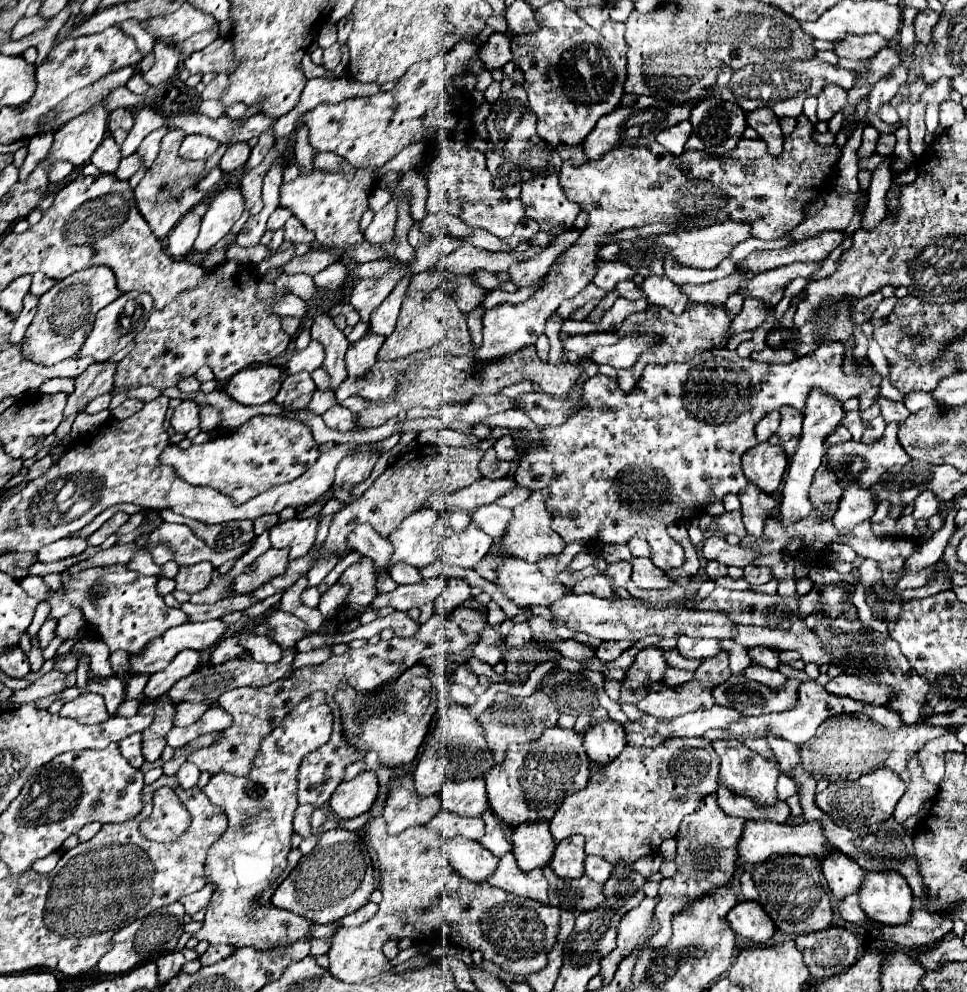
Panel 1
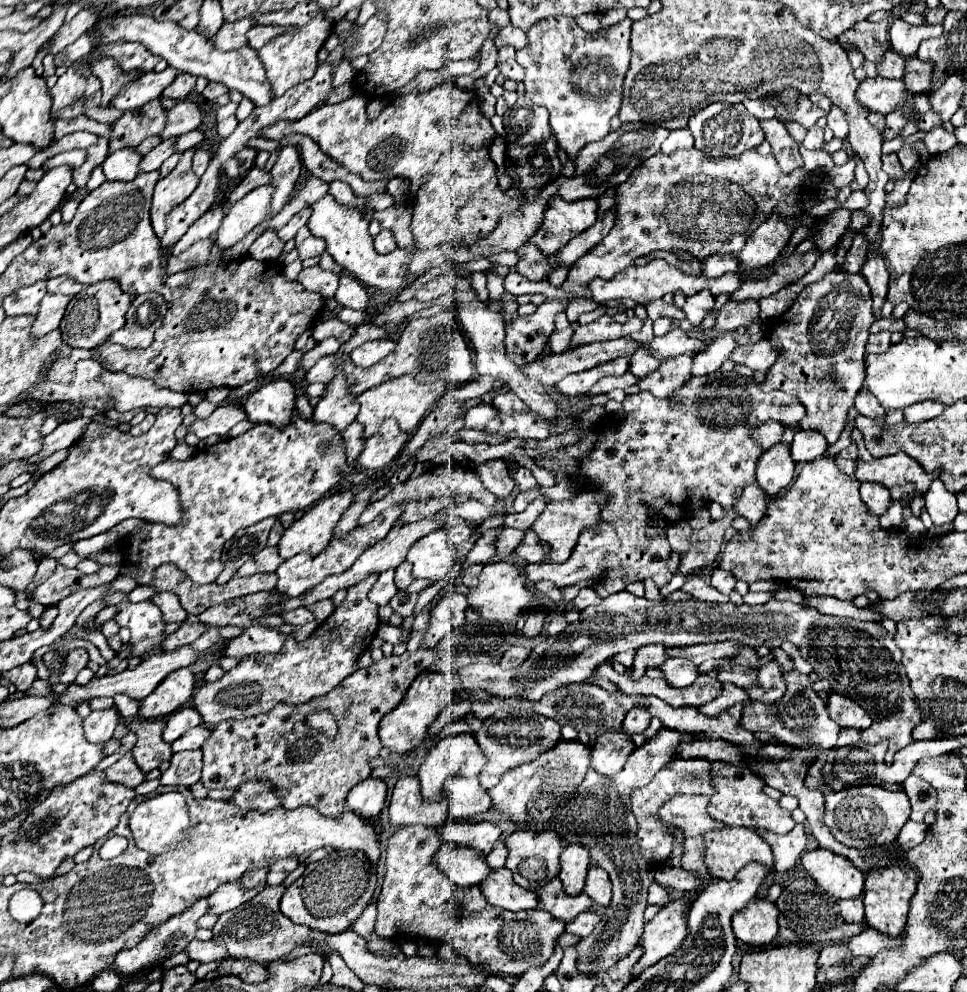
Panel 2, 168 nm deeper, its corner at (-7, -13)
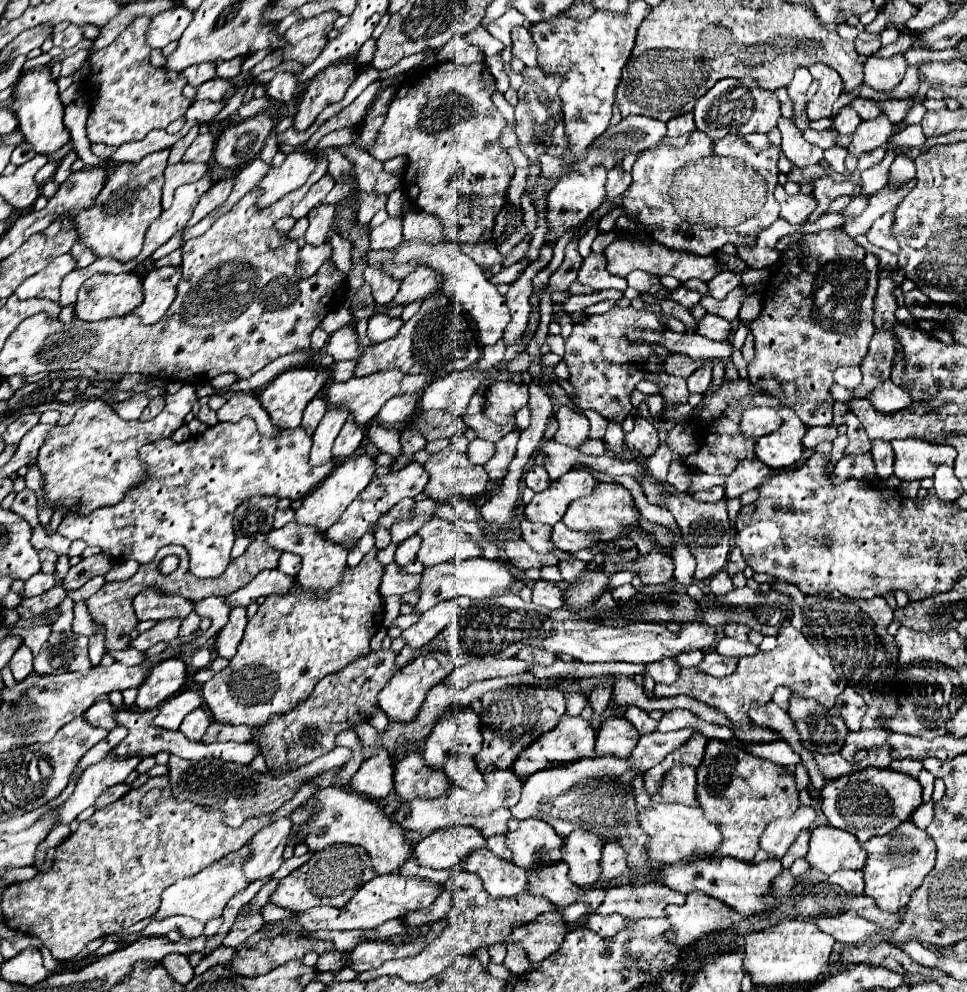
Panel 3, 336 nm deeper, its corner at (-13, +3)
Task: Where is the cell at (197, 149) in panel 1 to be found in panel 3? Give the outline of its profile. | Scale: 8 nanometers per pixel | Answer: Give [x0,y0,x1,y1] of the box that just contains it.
[183,134,215,162]

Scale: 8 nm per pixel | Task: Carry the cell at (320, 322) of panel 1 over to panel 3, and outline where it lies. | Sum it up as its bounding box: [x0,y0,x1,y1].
[309,408,349,466]

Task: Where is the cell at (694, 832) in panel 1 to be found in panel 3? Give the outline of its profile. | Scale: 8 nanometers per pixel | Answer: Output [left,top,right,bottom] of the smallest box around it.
[653,764,697,806]

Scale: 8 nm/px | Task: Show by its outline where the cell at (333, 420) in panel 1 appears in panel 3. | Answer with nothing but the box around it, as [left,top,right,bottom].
[333,416,363,460]

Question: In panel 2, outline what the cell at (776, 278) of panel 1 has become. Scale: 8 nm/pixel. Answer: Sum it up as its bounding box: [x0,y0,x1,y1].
[715,300,759,332]

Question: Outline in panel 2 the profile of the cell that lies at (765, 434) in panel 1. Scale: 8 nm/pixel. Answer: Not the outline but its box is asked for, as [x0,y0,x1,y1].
[755,422,785,450]

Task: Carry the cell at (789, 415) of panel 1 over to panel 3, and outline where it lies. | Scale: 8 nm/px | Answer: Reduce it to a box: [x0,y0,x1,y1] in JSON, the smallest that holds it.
[803,426,837,448]

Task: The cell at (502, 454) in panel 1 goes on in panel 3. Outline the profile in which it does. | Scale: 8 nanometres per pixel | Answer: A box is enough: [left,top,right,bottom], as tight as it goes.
[525,466,549,492]

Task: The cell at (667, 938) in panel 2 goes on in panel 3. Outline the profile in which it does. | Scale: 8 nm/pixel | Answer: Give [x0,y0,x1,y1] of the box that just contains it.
[665,892,745,946]

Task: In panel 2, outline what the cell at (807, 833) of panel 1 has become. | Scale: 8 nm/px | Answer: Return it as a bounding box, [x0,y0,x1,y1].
[705,828,773,880]

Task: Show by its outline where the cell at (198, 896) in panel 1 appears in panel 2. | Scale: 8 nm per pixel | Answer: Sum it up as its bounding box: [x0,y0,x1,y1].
[209,882,265,914]

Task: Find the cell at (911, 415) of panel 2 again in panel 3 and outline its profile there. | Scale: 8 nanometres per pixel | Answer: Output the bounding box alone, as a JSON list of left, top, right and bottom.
[867,380,911,414]

